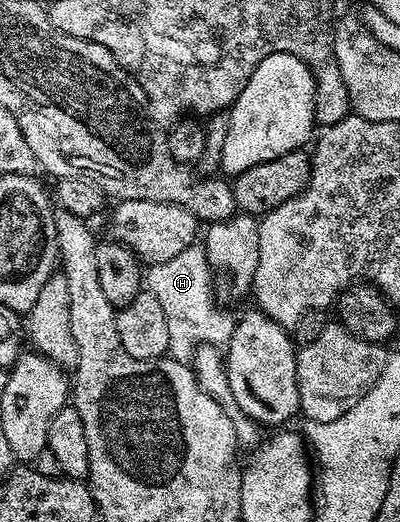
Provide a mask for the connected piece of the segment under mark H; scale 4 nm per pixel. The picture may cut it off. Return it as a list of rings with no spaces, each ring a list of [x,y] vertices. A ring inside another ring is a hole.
[[[194,244],[174,260],[166,260],[157,266],[149,265],[146,270],[147,293],[162,304],[162,312],[166,316],[166,332],[170,332],[168,354],[178,362],[187,363],[205,342],[208,348],[227,347],[230,336],[234,332],[237,319],[232,318],[228,310],[223,310],[216,301],[212,285],[212,273],[208,271],[208,261],[204,255],[204,247]]]

